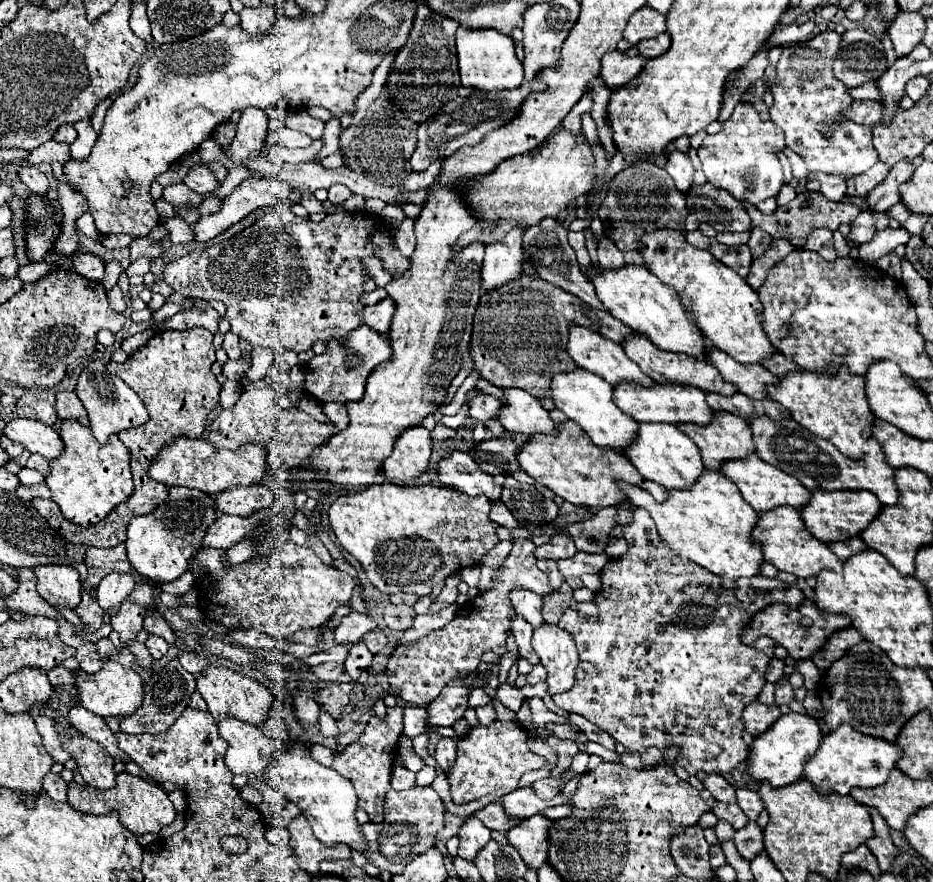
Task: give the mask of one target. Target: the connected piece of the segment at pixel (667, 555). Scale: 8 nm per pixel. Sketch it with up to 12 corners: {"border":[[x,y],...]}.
{"border":[[633,509],[597,619],[567,609],[557,707],[689,775],[747,761],[741,713],[775,643],[771,603],[723,585]]}

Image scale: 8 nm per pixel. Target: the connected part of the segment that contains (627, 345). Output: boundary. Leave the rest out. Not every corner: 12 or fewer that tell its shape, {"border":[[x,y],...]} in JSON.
{"border":[[649,337],[621,343],[645,375],[659,383],[737,393],[705,359],[657,349]]}

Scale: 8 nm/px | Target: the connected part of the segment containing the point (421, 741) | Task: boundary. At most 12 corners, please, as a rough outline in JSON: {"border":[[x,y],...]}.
{"border":[[424,733],[412,740],[414,751],[426,765],[435,767],[437,762],[427,749],[430,733]]}

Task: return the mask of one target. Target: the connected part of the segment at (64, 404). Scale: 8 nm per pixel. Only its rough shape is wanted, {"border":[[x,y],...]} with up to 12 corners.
{"border":[[59,391],[55,411],[59,419],[87,417],[75,391]]}

